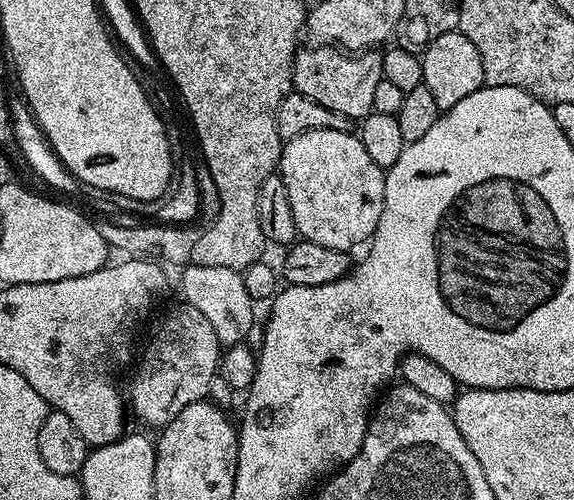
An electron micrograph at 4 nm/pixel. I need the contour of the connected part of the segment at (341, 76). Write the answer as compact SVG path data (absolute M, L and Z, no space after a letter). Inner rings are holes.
M333 44L309 45L303 45L295 53L293 89L308 96L308 100L316 100L316 104L324 104L324 108L332 108L332 112L340 112L340 116L355 120L368 117L372 113L372 99L380 80L381 57L374 56L374 59L370 59L366 58L370 56L358 56L353 62L349 53Z

